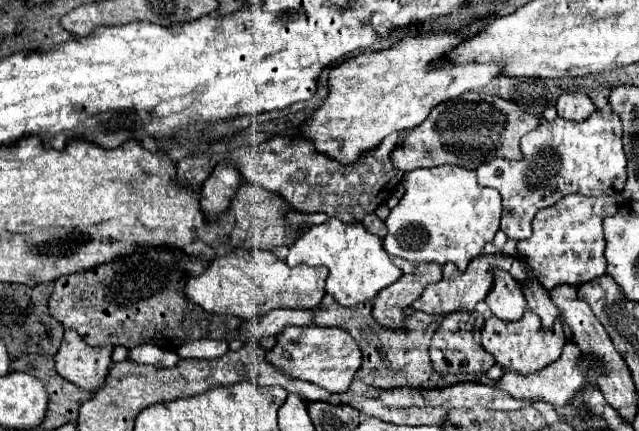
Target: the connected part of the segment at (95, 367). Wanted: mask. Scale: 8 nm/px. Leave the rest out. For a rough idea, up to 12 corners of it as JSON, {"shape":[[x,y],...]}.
{"shape":[[74,330],[54,356],[78,388],[106,384],[112,346],[92,348]]}

